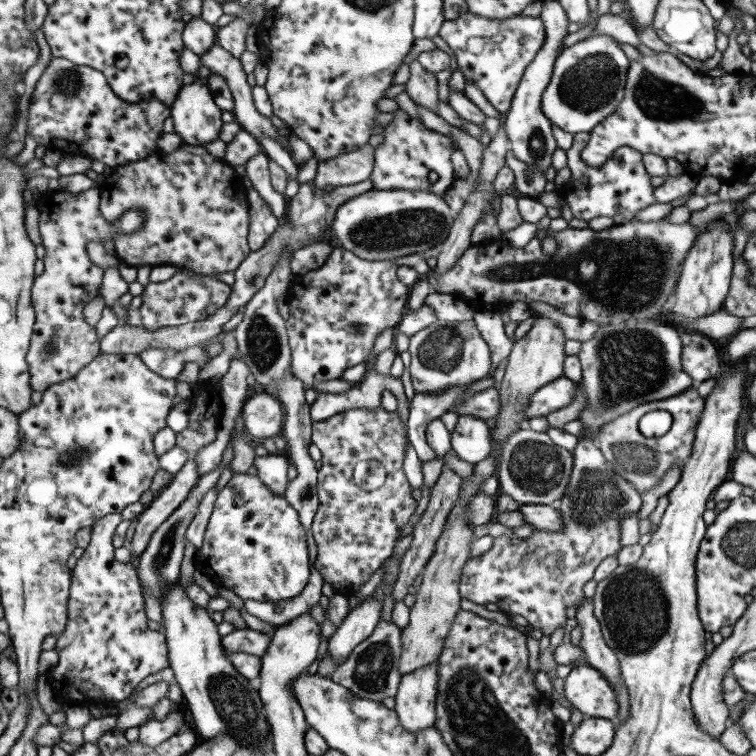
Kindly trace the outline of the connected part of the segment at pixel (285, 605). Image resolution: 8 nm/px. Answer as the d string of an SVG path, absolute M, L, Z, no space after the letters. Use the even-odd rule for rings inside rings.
M314 565L310 569L309 581L299 596L282 601L279 604L252 600L244 601L243 606L246 612L249 612L261 621L276 626L288 624L294 618L298 618L298 616L309 612L314 605L319 603L320 597L323 595L323 576L316 570Z

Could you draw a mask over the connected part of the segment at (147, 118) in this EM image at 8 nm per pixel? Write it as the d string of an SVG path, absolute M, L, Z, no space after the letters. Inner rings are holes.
M52 57L50 65L46 67L45 71L42 73L40 79L36 83L34 92L32 93L30 106L28 107L26 134L30 133L32 135L37 143L37 146L45 146L47 149L55 149L73 156L92 158L93 160L98 160L104 163L108 167L118 167L119 165L126 165L127 163L133 161L146 159L147 157L157 153L159 151L158 139L162 137L162 127L164 126L164 121L168 117L171 117L171 110L168 108L168 105L165 105L158 97L137 103L122 100L113 91L109 80L106 76L104 76L103 72L100 72L98 69L92 67L74 64L65 58Z

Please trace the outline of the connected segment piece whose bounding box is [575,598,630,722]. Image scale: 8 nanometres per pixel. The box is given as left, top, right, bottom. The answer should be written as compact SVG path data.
M584 598L584 602L578 606L575 620L582 629L582 642L579 646L586 653L586 664L598 670L602 678L609 680L619 702L616 721L622 722L621 720L630 714L629 690L620 675L620 661L604 641L600 624L593 614L593 606L587 598Z

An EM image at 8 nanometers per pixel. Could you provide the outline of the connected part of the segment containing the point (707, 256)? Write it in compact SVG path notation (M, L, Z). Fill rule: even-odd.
M715 219L697 236L696 245L688 251L675 284L676 303L673 312L680 318L702 318L723 308L732 278L734 239L729 223Z

